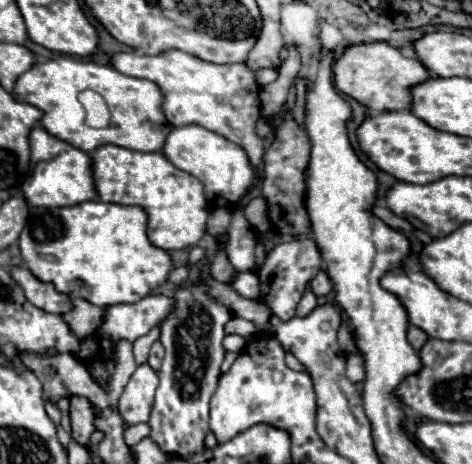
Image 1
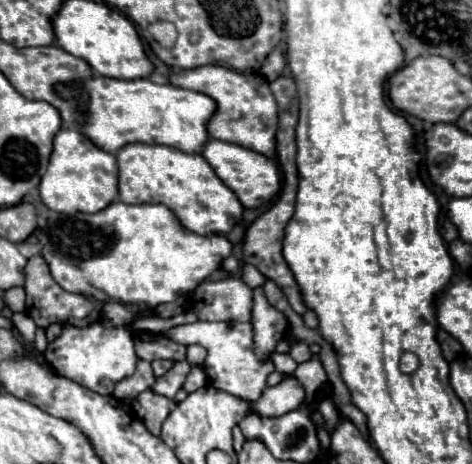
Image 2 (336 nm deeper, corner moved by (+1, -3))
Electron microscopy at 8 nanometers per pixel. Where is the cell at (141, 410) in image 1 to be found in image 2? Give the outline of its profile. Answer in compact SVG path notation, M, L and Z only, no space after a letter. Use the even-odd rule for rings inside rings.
M180 361L180 363L174 363L174 367L164 375L164 377L158 377L156 383L152 385L152 391L156 395L166 395L166 397L174 397L176 391L182 387L186 375L190 373L194 365L190 365L188 361Z

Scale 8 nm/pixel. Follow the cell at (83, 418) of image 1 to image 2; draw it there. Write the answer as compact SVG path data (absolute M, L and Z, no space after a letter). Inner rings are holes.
M92 323L90 327L64 327L62 335L48 343L44 361L58 373L78 385L84 385L100 395L112 395L114 385L136 371L136 353L132 343L132 333L128 327L106 329L102 323Z

